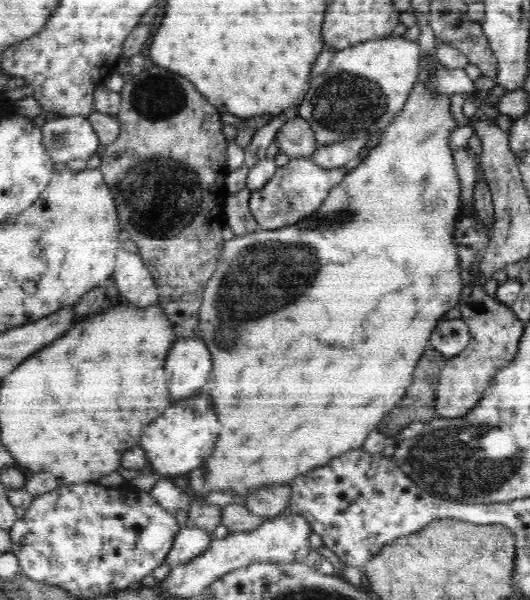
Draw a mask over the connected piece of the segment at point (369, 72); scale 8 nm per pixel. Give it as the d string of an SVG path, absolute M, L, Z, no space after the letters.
M403 36L380 38L338 50L328 68L312 78L312 87L308 89L304 101L299 105L298 115L311 125L317 144L335 144L352 137L372 135L382 132L404 109L412 88L419 81L420 57L422 50L418 42Z

